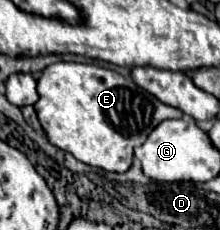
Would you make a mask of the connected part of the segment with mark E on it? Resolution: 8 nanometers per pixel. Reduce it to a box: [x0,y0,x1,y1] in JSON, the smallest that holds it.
[33,61,183,173]

